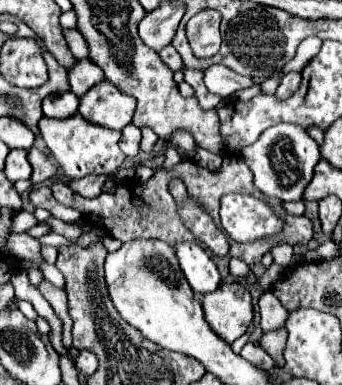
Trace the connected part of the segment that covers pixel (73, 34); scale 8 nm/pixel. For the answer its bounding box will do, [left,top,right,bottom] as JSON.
[63,28,89,59]

